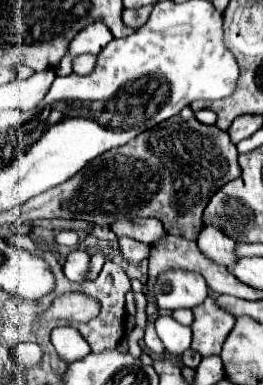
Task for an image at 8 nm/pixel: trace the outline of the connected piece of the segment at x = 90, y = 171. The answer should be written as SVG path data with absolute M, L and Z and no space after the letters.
M173 116L159 126L145 130L139 134L139 138L131 140L127 146L119 146L115 150L109 150L107 154L101 154L95 158L95 162L87 164L75 178L69 178L67 182L45 190L43 194L29 198L27 204L27 216L19 222L33 222L43 218L79 218L87 220L91 224L111 224L119 218L135 218L135 216L153 216L159 218L169 234L185 236L187 240L195 240L203 222L201 214L205 206L209 204L211 196L227 182L239 178L241 168L237 162L237 148L229 140L229 134L219 130L217 126L201 124L199 120L183 120L181 116Z

